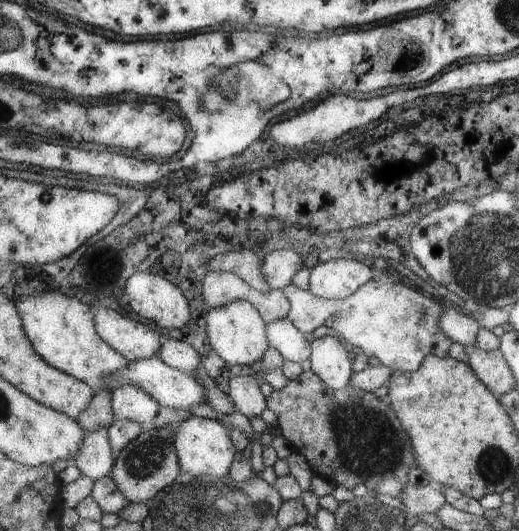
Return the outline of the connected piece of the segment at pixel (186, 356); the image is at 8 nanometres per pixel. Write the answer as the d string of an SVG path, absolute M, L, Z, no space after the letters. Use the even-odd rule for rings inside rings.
M163 339L162 342L157 356L165 365L188 374L201 365L200 357L188 343L174 339Z

